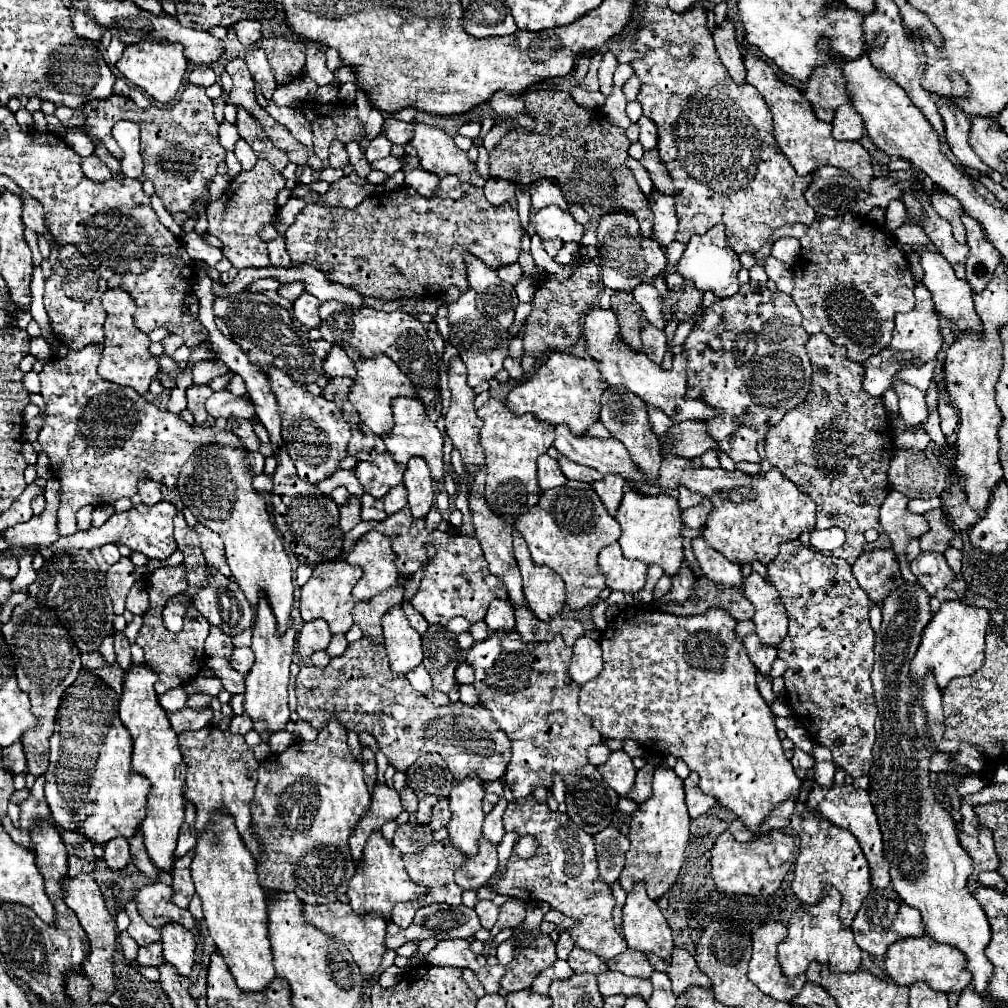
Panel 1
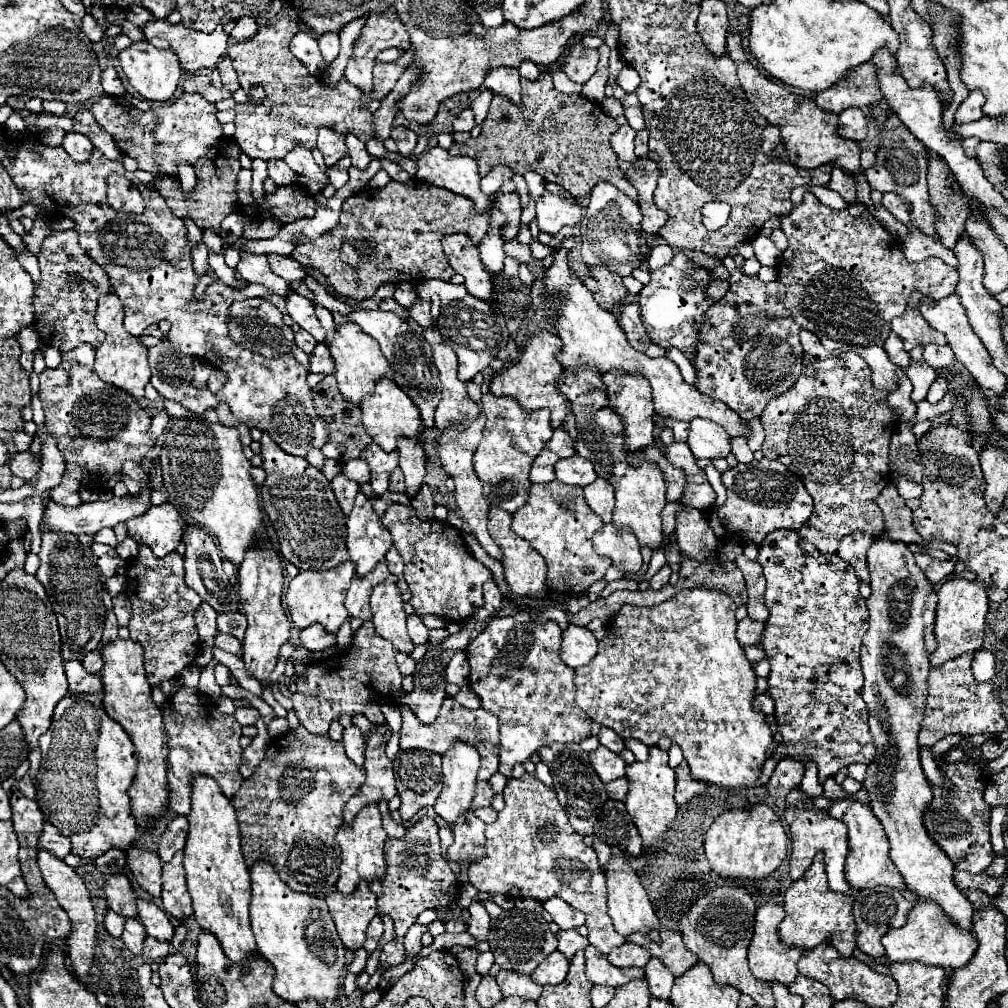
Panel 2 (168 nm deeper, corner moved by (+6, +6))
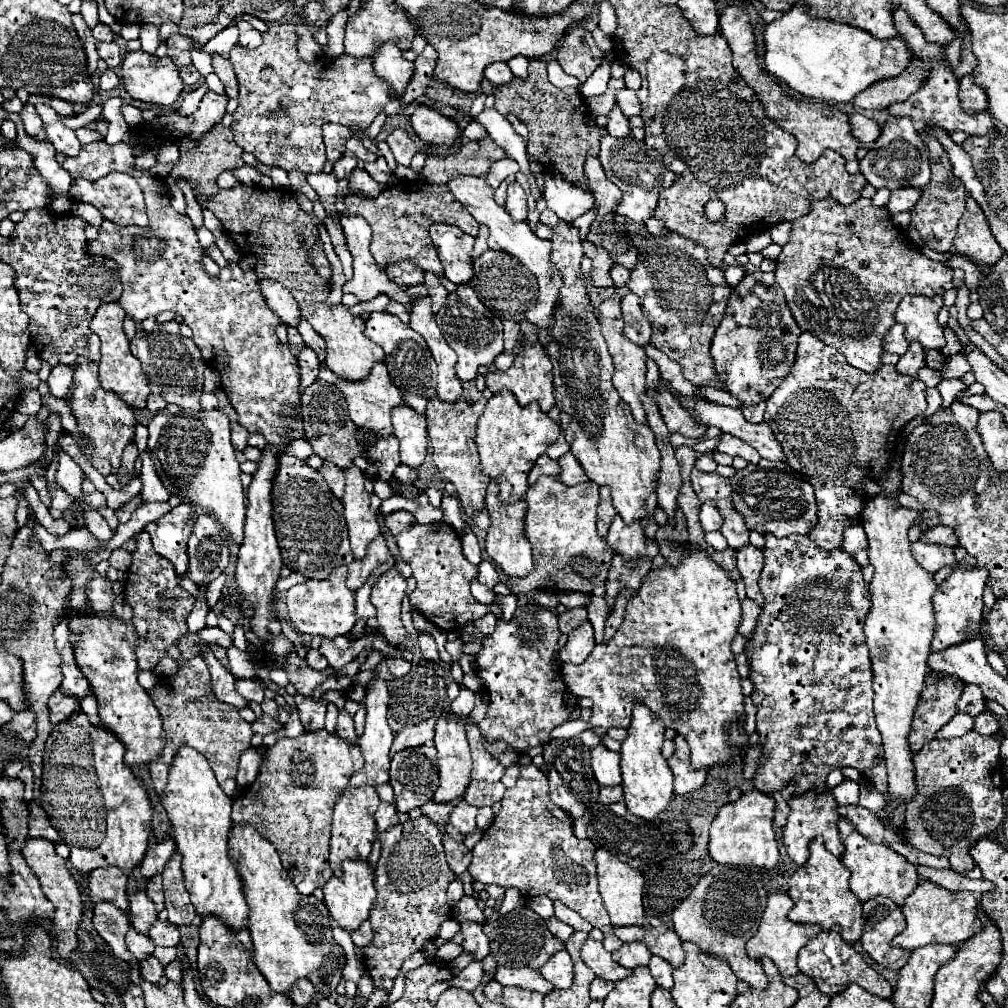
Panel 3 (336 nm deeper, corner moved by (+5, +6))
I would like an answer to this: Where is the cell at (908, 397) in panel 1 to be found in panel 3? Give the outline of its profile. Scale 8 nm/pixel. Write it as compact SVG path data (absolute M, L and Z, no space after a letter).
M834 198L812 200L810 214L794 220L792 226L792 240L776 258L776 284L782 288L798 326L838 348L850 366L864 372L878 370L880 354L884 352L882 338L896 322L894 314L900 300L908 294L924 294L932 298L940 286L952 282L952 268L928 260L912 244L906 232L892 224L892 216L884 208L874 206L868 198L858 198L848 206Z

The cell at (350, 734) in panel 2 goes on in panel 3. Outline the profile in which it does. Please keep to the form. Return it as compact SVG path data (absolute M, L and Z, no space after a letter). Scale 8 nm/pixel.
M340 708L338 710L338 724L336 724L336 734L342 736L346 742L356 742L356 732L354 732L354 724L352 724L352 716Z

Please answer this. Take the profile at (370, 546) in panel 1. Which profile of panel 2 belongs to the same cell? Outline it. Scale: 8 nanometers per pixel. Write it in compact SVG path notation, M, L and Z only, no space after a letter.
M363 492L357 494L355 506L347 518L347 552L357 566L357 576L369 574L393 546L391 534L371 508Z

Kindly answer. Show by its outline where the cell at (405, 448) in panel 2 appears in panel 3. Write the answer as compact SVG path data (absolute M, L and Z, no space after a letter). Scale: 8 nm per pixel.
M402 404L392 410L392 426L394 436L400 440L402 464L418 468L424 462L428 450L426 418L408 404Z

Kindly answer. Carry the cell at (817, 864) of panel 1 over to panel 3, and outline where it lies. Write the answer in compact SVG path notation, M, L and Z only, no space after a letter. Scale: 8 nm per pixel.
M814 790L804 792L802 796L792 796L790 798L790 814L788 814L788 824L784 828L784 846L788 856L798 864L806 864L808 860L808 844L814 836L822 836L826 842L826 848L830 848L830 852L834 856L842 856L842 842L838 836L838 802L832 796L832 792L824 792L824 794L816 794Z

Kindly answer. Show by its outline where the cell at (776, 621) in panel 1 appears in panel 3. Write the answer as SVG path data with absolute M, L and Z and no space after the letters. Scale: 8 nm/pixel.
M746 544L742 548L736 550L736 556L738 556L738 572L746 584L746 594L748 598L752 598L754 602L758 602L760 606L764 604L764 596L760 594L760 588L758 588L758 576L762 572L762 550L754 548L752 544Z

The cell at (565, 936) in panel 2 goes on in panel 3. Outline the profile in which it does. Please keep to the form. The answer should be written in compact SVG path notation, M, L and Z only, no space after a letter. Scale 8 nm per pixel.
M556 916L546 918L546 924L548 924L548 930L550 930L556 938L560 938L562 942L566 942L566 940L572 936L572 932L574 932L574 928L572 928L572 926L568 926L568 924L560 922Z

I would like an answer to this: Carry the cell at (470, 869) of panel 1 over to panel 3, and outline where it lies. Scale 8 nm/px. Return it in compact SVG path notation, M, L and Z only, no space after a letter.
M460 800L460 802L454 806L452 814L450 814L450 822L452 822L462 834L470 834L470 832L474 832L474 828L476 828L476 810L478 810L478 808L474 808L472 804L466 804L466 800Z

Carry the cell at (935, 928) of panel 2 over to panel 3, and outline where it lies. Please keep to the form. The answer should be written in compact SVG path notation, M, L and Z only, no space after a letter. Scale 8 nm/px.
M922 880L906 898L902 908L906 918L906 930L894 938L894 946L914 950L930 942L942 944L962 944L982 930L982 922L976 914L978 900L972 892L950 892L930 880Z

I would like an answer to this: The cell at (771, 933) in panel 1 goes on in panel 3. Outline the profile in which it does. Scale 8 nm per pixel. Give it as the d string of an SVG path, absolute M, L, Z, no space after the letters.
M780 892L770 894L768 896L768 906L766 906L762 922L760 922L760 928L746 942L746 952L748 952L750 958L760 960L762 956L768 956L778 966L782 976L794 976L798 972L796 958L798 958L800 948L806 946L806 942L812 940L818 932L822 932L822 928L818 924L798 924L798 922L788 920L788 912L790 912L792 906L794 906L794 902L792 902L792 898L788 894L780 894Z

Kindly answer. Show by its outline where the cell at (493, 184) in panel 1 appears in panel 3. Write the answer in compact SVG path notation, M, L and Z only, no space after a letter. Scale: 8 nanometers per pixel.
M504 156L504 158L496 160L496 162L490 166L490 170L488 170L488 174L486 174L486 182L488 182L492 188L498 188L504 178L516 174L518 170L520 170L518 162L516 162L514 158L510 158L510 156Z

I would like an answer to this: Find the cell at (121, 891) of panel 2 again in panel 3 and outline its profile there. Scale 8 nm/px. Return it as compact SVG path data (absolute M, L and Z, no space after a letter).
M96 868L88 874L90 900L96 902L112 902L120 910L126 910L126 882L128 878L120 872L120 868Z

